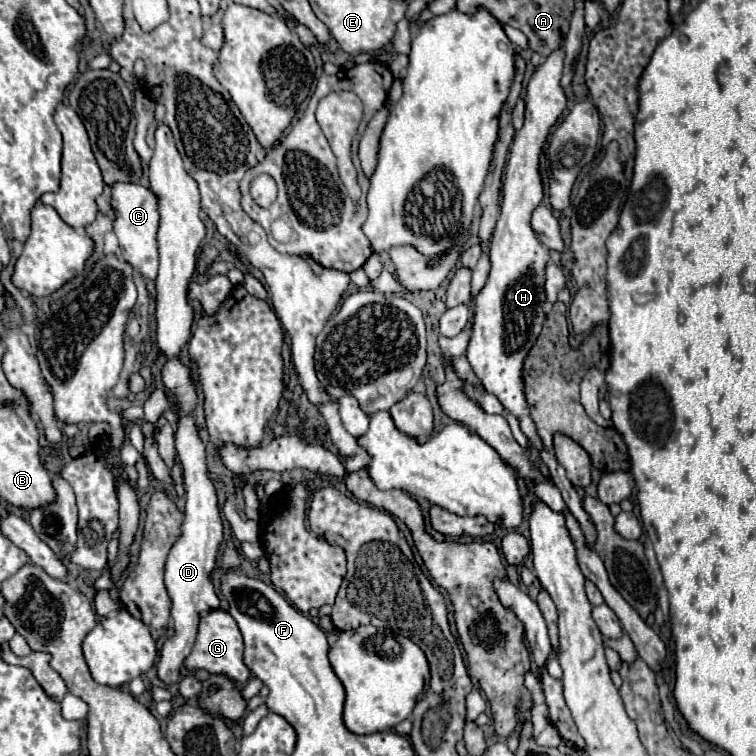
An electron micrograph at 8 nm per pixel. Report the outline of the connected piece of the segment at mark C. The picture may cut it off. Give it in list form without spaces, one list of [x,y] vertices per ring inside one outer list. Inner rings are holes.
[[[115,182],[111,186],[111,206],[115,212],[113,228],[123,250],[123,258],[141,270],[149,280],[155,280],[157,260],[157,230],[159,230],[159,196],[141,182]]]

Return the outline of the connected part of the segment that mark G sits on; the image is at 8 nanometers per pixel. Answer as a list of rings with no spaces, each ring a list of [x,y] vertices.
[[[211,610],[201,616],[199,634],[193,646],[193,652],[185,658],[185,668],[191,672],[207,670],[209,674],[227,674],[235,682],[247,682],[251,672],[243,662],[243,636],[239,632],[237,622],[225,610]]]

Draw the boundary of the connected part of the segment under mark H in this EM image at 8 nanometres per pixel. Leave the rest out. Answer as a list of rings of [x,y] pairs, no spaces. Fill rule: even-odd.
[[[563,50],[545,58],[545,62],[535,70],[527,86],[527,108],[525,108],[525,124],[515,132],[511,156],[505,166],[503,180],[503,202],[501,214],[497,218],[491,242],[489,242],[489,278],[487,284],[475,296],[475,316],[467,346],[467,360],[481,382],[481,388],[489,394],[495,394],[504,409],[519,420],[521,432],[527,436],[529,444],[539,452],[543,464],[547,466],[553,482],[557,484],[569,512],[581,526],[585,542],[593,548],[597,540],[597,530],[591,516],[585,512],[579,494],[573,484],[565,476],[565,468],[557,462],[557,458],[545,450],[535,424],[529,414],[529,406],[523,392],[523,364],[527,352],[533,348],[539,338],[545,322],[545,266],[549,264],[549,250],[539,242],[533,226],[531,214],[543,202],[543,182],[539,174],[539,154],[549,136],[551,126],[557,122],[561,112],[565,110],[565,94],[559,86],[561,70],[563,70]]]

